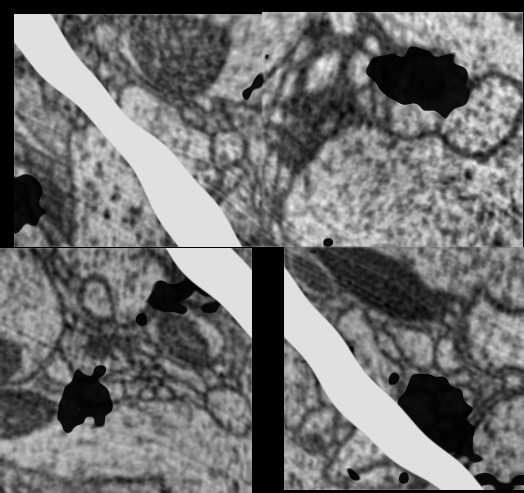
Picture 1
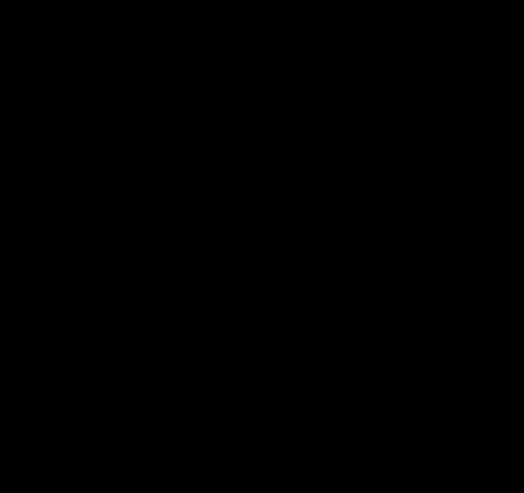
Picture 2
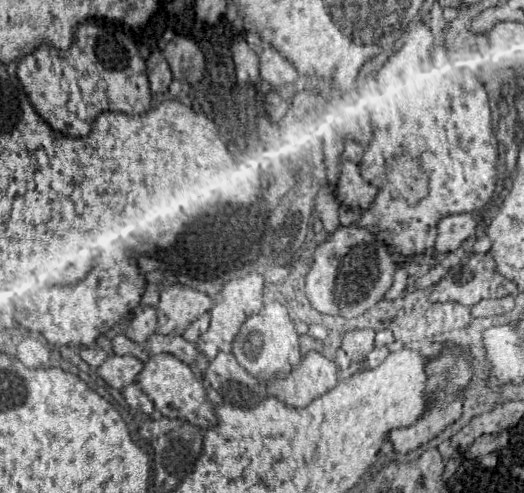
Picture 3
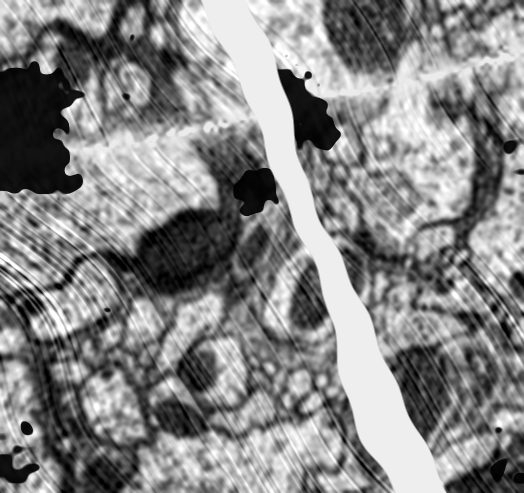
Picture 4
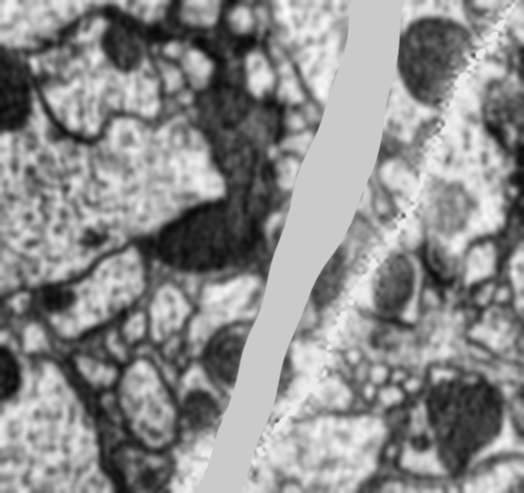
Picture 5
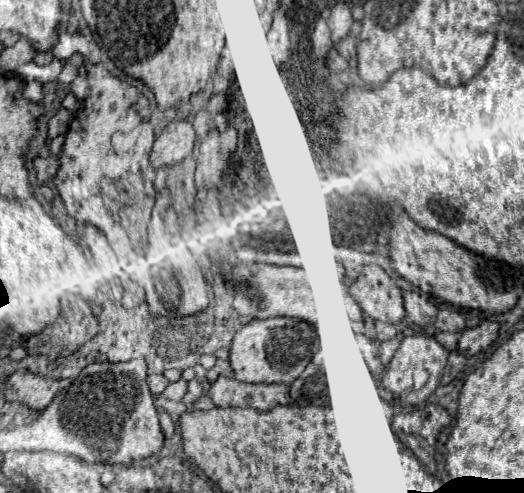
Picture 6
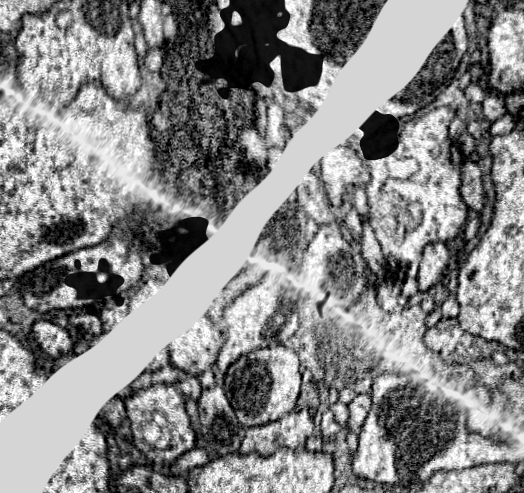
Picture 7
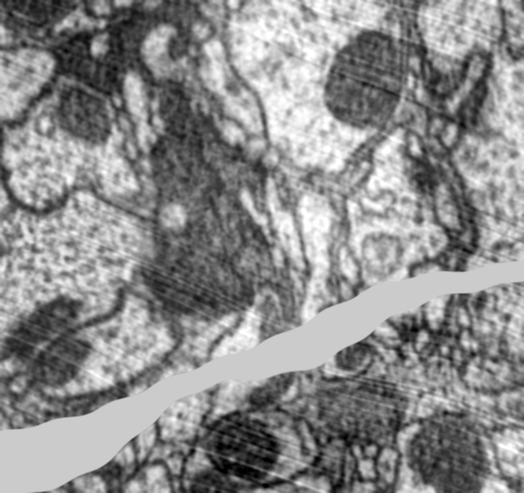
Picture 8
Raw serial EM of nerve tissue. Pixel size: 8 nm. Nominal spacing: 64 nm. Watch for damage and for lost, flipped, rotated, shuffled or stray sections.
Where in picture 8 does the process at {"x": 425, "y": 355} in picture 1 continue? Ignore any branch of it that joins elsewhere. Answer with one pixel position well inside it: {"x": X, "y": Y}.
{"x": 184, "y": 410}

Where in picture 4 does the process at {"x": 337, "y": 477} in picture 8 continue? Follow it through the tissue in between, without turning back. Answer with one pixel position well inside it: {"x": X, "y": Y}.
{"x": 259, "y": 378}

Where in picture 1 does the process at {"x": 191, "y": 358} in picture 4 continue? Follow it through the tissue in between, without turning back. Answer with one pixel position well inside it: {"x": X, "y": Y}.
{"x": 293, "y": 384}

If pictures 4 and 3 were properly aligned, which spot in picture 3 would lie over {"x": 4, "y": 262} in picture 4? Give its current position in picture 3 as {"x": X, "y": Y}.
{"x": 8, "y": 271}

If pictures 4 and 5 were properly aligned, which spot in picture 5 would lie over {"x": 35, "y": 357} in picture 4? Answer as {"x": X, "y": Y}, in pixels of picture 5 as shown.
{"x": 67, "y": 359}

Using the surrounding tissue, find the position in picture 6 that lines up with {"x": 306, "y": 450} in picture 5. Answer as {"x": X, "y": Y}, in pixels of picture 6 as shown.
{"x": 248, "y": 435}

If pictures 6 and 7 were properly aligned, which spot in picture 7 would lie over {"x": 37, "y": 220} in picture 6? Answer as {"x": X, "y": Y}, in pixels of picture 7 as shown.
{"x": 494, "y": 248}

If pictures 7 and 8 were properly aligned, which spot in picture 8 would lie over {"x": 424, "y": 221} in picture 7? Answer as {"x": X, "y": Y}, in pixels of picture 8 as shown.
{"x": 410, "y": 252}

